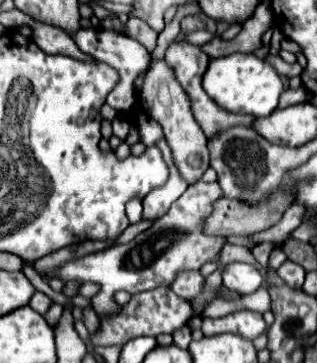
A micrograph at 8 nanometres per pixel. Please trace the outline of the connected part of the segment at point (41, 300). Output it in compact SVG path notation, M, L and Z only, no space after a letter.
M36 291L34 295L32 295L32 299L30 299L30 303L28 303L34 311L38 311L40 315L44 315L48 309L50 309L50 305L52 305L52 299L48 297L48 295L44 295L44 293L40 293L40 291Z

